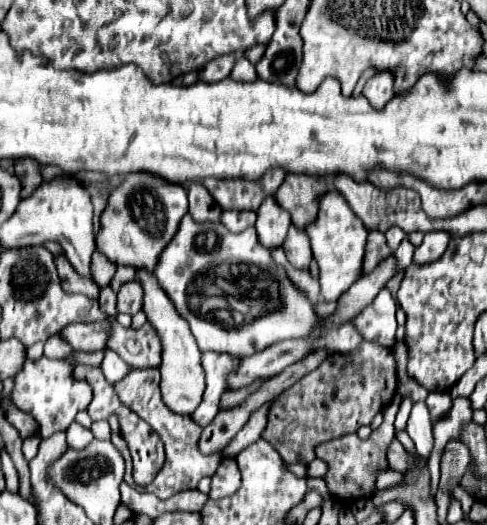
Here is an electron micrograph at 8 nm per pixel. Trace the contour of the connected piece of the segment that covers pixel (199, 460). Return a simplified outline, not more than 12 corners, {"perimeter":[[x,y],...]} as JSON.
{"perimeter":[[130,369],[114,391],[162,437],[166,463],[134,489],[168,499],[214,475],[204,427],[160,403],[160,373]]}

